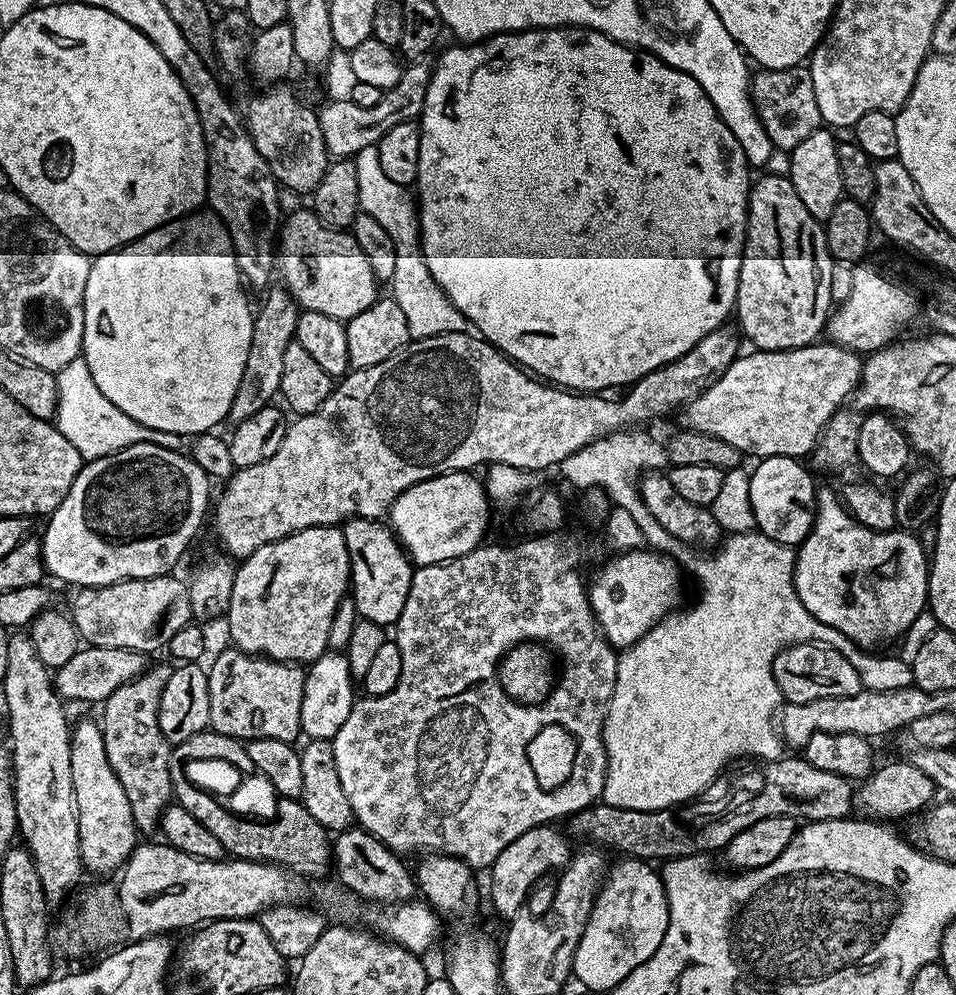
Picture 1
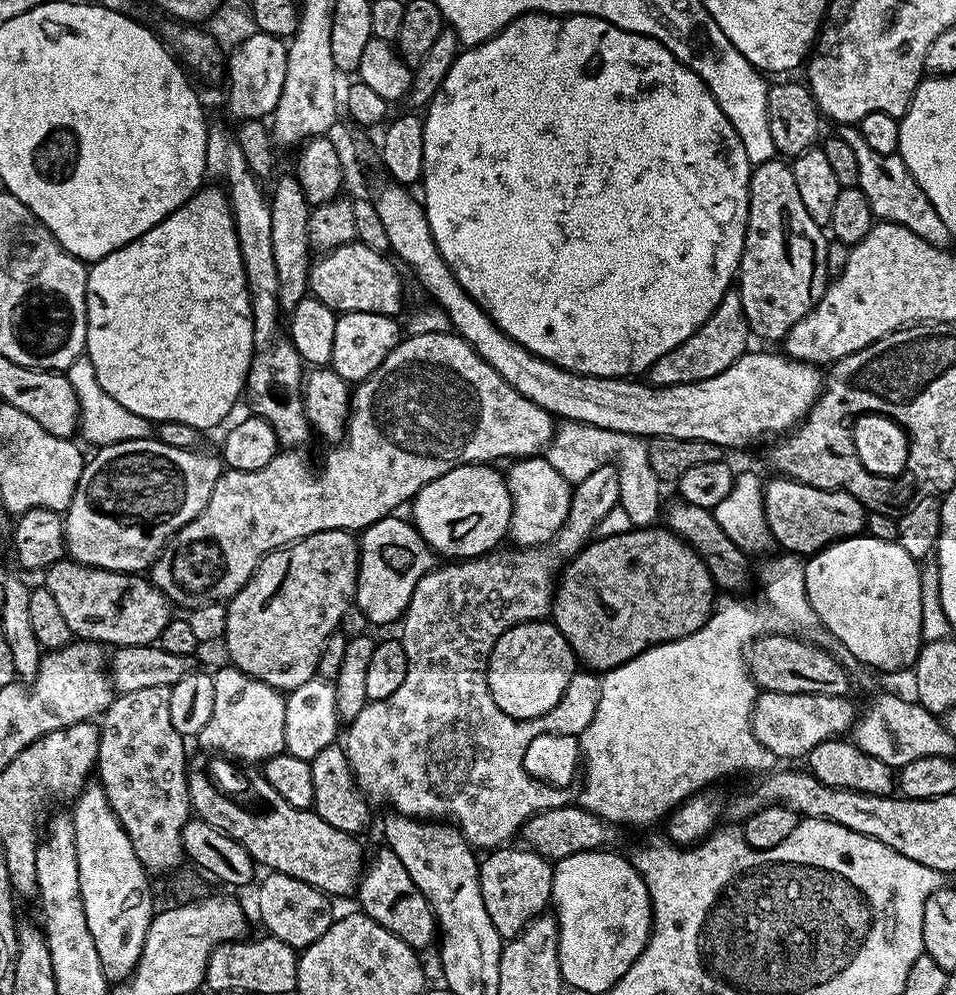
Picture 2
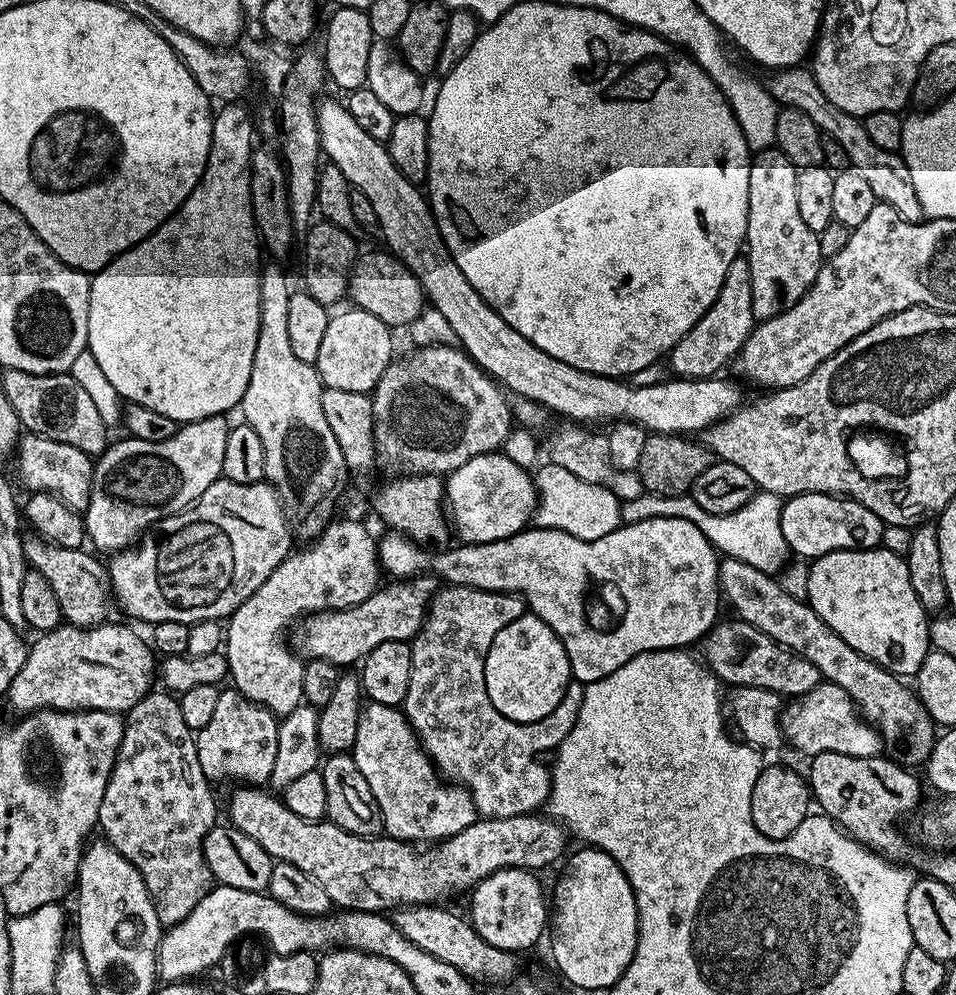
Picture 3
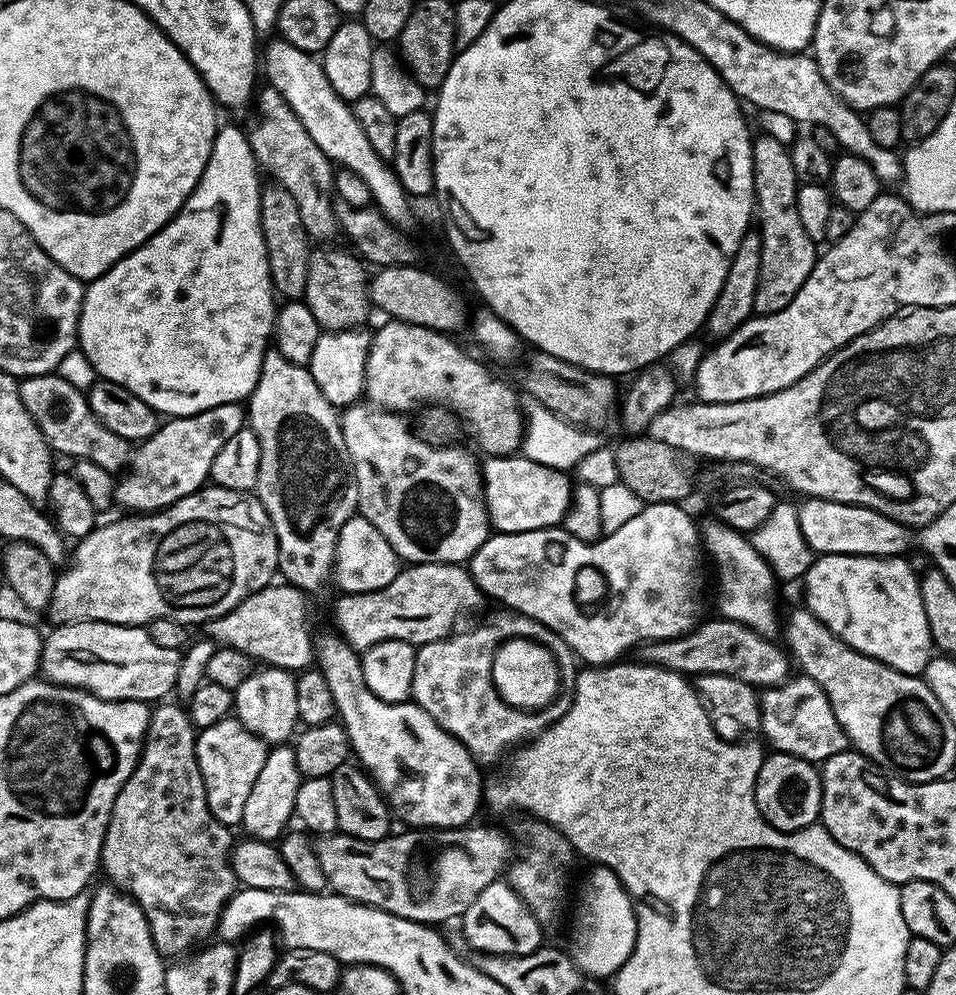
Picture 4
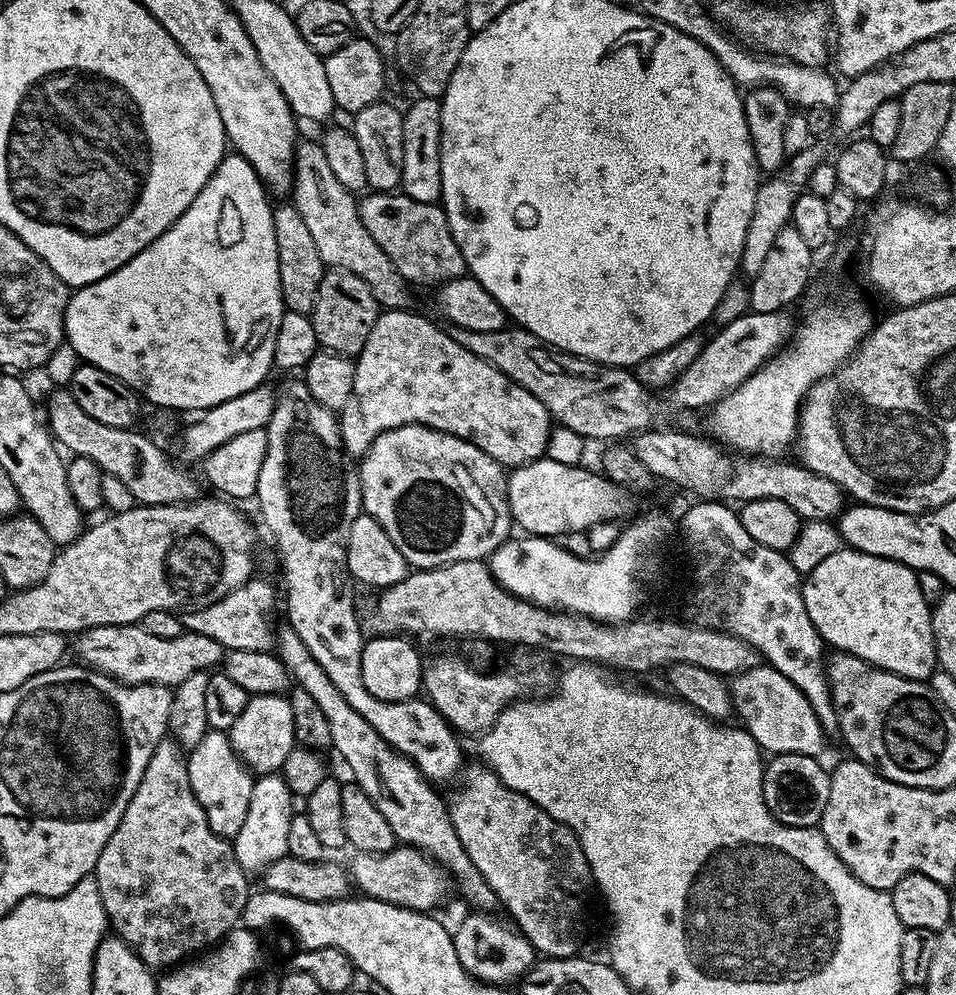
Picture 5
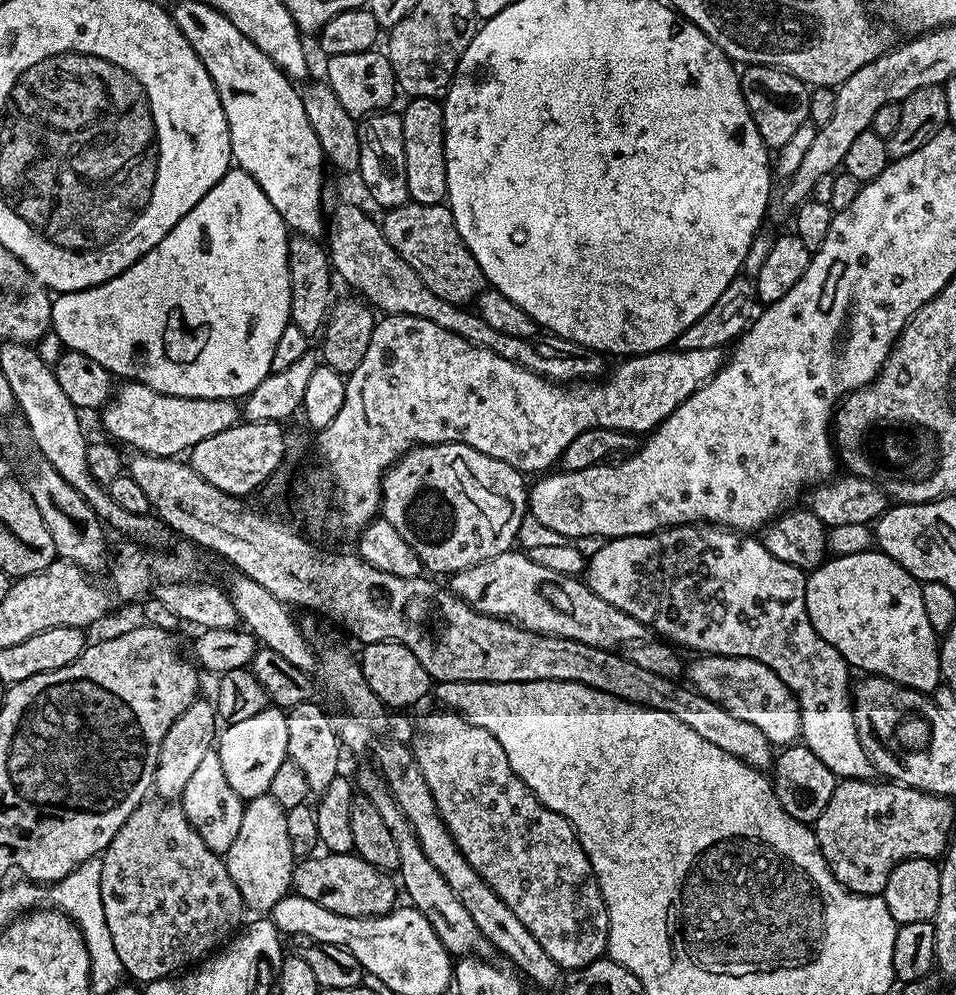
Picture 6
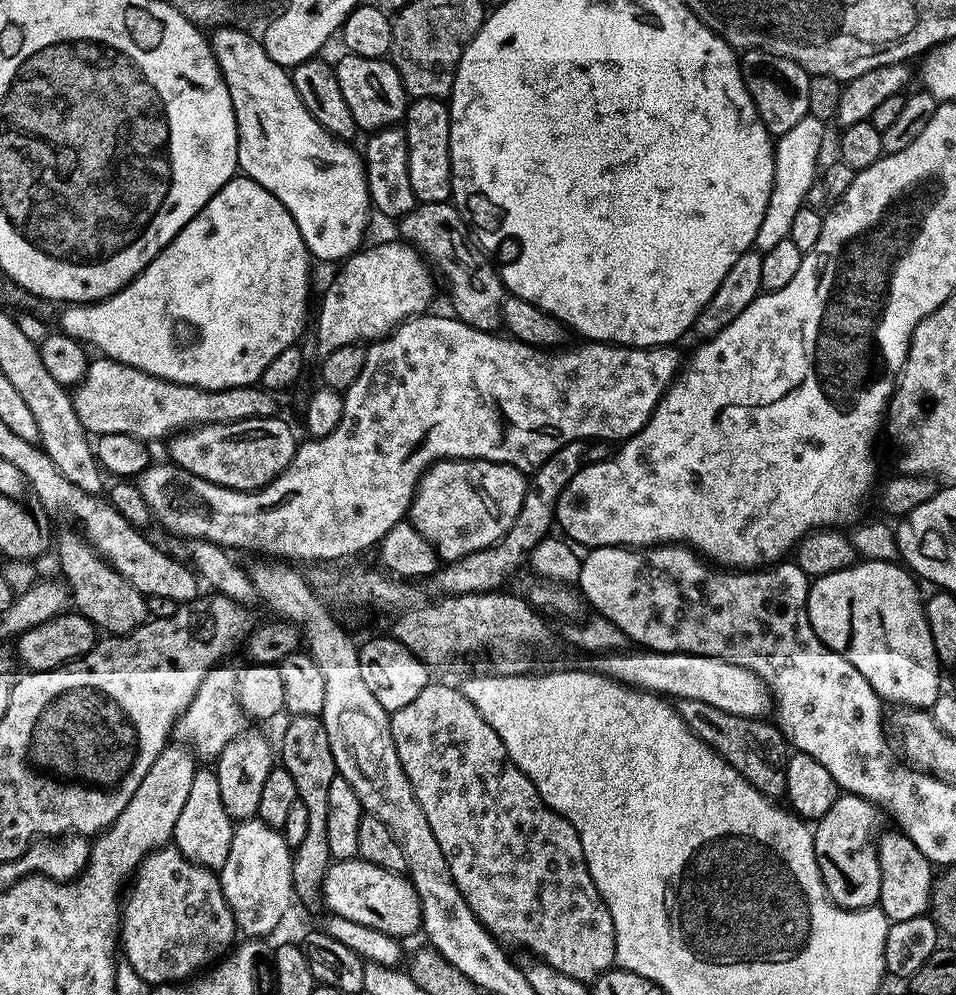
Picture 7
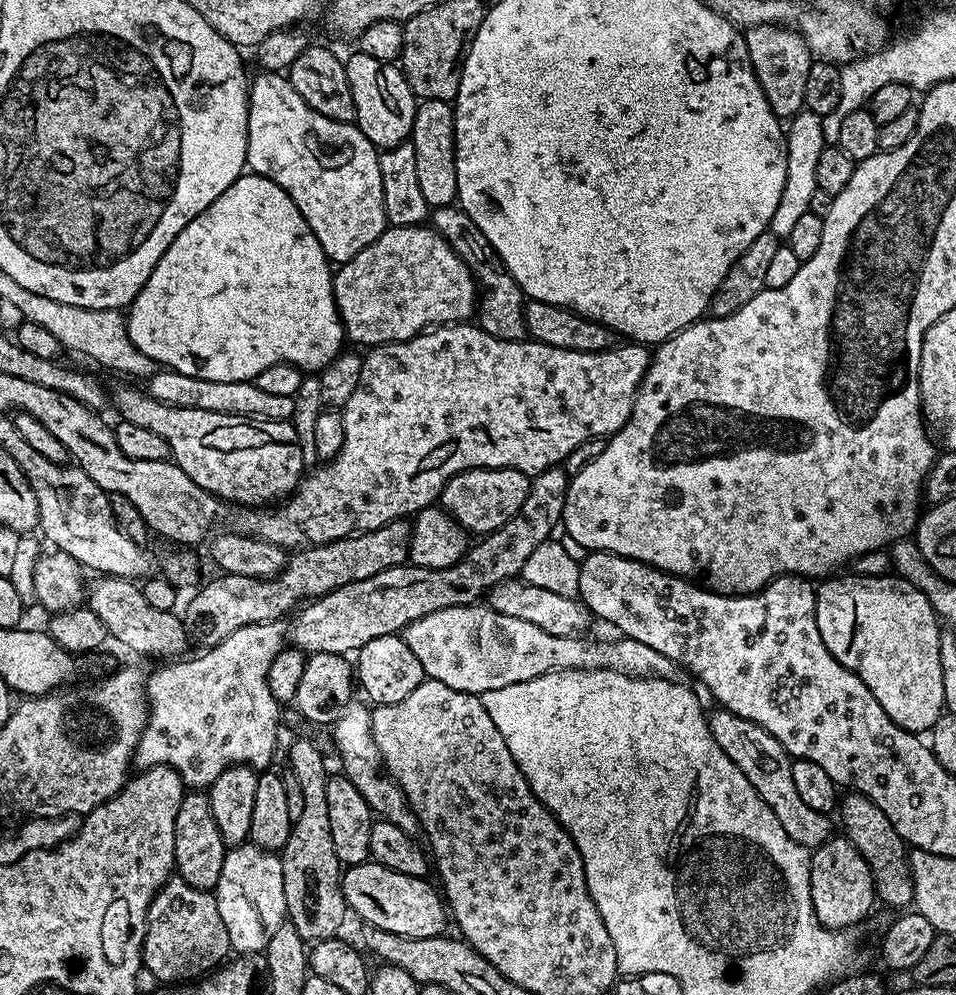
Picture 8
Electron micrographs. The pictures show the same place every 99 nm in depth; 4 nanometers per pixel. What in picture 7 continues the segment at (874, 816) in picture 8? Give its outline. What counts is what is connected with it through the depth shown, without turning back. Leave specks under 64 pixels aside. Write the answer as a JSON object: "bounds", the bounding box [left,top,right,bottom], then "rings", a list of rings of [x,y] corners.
{"bounds":[876,830,934,921],"rings":[[[899,830],[885,831],[876,841],[878,866],[880,867],[880,899],[878,906],[889,921],[902,918],[918,918],[929,911],[934,887],[934,865],[910,842],[910,838]]]}

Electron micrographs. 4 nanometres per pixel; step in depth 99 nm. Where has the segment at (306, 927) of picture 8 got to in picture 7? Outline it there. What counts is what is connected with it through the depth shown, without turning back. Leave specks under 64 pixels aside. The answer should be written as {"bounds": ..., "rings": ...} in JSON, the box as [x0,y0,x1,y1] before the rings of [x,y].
{"bounds":[278,716,336,908],"rings":[[[292,716],[289,724],[284,728],[284,737],[278,744],[278,760],[294,778],[294,790],[299,800],[307,809],[307,831],[306,838],[298,845],[292,853],[292,887],[297,901],[300,900],[308,908],[321,907],[322,893],[324,890],[324,875],[329,864],[333,863],[330,854],[330,842],[326,842],[326,814],[330,810],[330,782],[336,777],[334,766],[334,754],[330,751],[330,738],[326,738],[326,726],[319,716]]]}

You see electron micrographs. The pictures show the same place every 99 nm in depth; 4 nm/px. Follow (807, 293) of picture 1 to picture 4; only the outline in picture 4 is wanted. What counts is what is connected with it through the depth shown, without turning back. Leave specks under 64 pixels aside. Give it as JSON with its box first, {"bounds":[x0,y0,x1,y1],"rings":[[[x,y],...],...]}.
{"bounds":[752,135,817,316],"rings":[[[757,135],[752,141],[752,169],[756,191],[755,211],[758,213],[758,231],[762,238],[762,270],[758,274],[758,294],[754,294],[755,315],[769,316],[786,306],[798,294],[802,282],[810,278],[810,270],[816,264],[817,241],[806,234],[798,219],[796,189],[792,153],[778,138]]]}

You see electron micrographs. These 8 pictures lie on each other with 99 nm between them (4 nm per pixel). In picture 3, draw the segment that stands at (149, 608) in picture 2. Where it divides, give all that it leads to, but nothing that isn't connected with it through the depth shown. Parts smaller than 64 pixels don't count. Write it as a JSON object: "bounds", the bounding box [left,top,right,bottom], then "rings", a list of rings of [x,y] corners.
{"bounds":[23,534,114,628],"rings":[[[35,534],[25,535],[23,541],[24,556],[34,571],[42,574],[42,578],[46,578],[46,582],[50,582],[50,586],[58,598],[60,615],[67,623],[79,628],[92,628],[109,619],[108,611],[114,608],[112,582],[108,579],[105,561],[103,559],[100,561],[99,555],[84,548],[58,546]]]}

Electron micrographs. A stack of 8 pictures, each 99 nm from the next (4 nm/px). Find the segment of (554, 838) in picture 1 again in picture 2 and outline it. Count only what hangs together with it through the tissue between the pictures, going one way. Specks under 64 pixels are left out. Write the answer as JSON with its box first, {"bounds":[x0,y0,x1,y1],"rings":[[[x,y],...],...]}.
{"bounds":[479,846,553,938],"rings":[[[527,846],[512,847],[491,849],[485,855],[488,857],[479,861],[482,902],[486,902],[486,914],[490,914],[490,922],[494,922],[494,930],[498,930],[502,938],[519,935],[530,921],[549,907],[552,899],[553,861]]]}

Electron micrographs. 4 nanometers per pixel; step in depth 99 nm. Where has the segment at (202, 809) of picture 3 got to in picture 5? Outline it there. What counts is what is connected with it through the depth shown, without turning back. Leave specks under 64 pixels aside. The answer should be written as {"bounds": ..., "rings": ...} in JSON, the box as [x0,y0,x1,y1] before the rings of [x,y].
{"bounds":[94,738,250,970],"rings":[[[165,738],[158,742],[150,766],[146,766],[146,774],[142,774],[142,782],[138,782],[138,790],[134,790],[126,814],[122,814],[118,830],[110,834],[110,842],[98,854],[94,875],[111,931],[125,940],[153,970],[171,969],[211,949],[241,923],[250,895],[249,873],[238,862],[235,847],[210,830],[206,810],[198,806],[198,798],[194,798],[190,786],[185,749],[175,740]]]}

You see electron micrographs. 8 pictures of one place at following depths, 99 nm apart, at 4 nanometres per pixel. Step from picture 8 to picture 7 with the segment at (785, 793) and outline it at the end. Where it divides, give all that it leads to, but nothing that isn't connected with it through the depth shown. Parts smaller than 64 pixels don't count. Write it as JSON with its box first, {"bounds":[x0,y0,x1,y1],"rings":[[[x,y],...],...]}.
{"bounds":[674,698,790,798],"rings":[[[691,698],[675,701],[674,707],[688,729],[699,740],[706,741],[731,768],[738,770],[738,774],[742,774],[750,786],[769,798],[784,796],[790,752],[784,735],[775,723],[764,718],[742,718],[738,714],[726,714],[726,710],[718,710],[718,706],[706,706],[706,702],[694,702]]]}

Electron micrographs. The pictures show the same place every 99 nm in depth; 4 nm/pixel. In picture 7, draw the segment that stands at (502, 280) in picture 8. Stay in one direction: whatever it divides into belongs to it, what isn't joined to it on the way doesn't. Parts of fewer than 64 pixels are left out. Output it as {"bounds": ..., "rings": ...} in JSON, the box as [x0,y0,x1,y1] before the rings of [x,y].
{"bounds":[398,203,506,332],"rings":[[[417,203],[416,208],[410,210],[410,214],[400,217],[398,227],[399,239],[412,245],[438,273],[443,287],[444,284],[448,287],[448,300],[452,303],[451,311],[456,319],[474,330],[496,332],[501,327],[502,302],[506,289],[497,265],[488,261],[491,260],[489,253],[470,235],[466,217],[455,203]]]}

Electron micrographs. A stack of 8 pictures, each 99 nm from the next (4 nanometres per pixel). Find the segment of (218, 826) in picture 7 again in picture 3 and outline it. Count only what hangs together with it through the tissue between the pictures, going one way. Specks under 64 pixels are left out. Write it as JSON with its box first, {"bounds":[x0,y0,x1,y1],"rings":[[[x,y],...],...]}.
{"bounds":[195,686,280,786],"rings":[[[228,686],[223,689],[214,709],[210,722],[202,726],[195,733],[196,749],[198,750],[198,766],[202,766],[202,774],[210,782],[216,780],[241,780],[244,786],[264,786],[271,781],[274,770],[274,758],[278,758],[278,730],[280,729],[277,717],[270,710],[260,704],[250,702],[250,698]]]}

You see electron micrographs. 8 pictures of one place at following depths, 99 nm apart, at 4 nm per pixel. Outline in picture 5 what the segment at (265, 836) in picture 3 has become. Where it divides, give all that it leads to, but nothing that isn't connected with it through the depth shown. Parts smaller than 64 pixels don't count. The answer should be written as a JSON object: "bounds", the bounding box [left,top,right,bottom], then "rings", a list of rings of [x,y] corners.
{"bounds":[350,846,450,913],"rings":[[[397,846],[382,854],[356,852],[350,864],[350,880],[361,888],[370,900],[390,902],[394,906],[409,908],[415,912],[431,913],[448,896],[450,877],[444,867],[431,860],[425,852],[407,846]]]}

